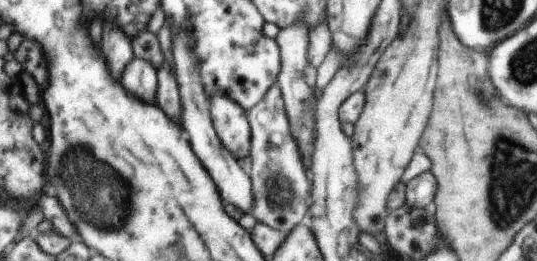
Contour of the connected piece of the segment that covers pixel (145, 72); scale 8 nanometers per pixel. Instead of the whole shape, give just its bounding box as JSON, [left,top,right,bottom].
[121,57,158,103]

